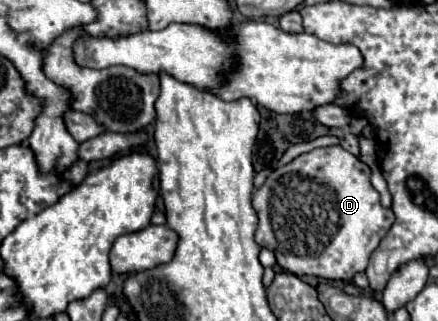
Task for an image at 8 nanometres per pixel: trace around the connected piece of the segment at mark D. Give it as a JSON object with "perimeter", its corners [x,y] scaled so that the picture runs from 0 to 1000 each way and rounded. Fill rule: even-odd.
{"perimeter":[[[783,455],[719,461],[623,530],[605,573],[578,604],[578,648],[591,673],[582,754],[596,773],[628,785],[632,822],[674,860],[801,879],[815,847],[833,847],[847,785],[870,760],[902,692],[902,667],[879,654],[865,617],[865,598],[847,579],[847,523],[833,505],[792,474]]]}

